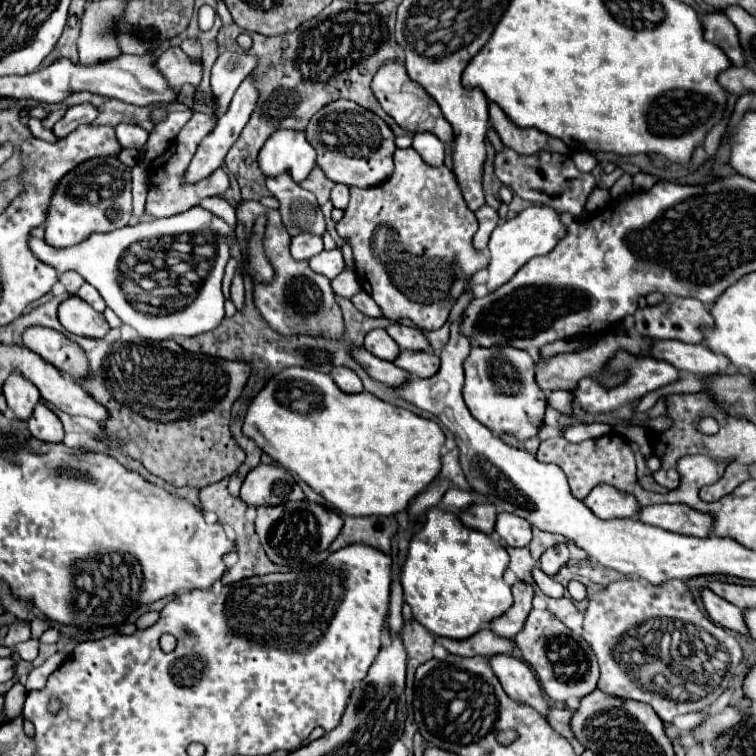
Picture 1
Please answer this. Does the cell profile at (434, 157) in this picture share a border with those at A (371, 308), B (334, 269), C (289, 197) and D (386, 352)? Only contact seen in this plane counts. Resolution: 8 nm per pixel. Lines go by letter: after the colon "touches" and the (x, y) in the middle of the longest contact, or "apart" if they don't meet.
A: apart
B: apart
C: apart
D: apart

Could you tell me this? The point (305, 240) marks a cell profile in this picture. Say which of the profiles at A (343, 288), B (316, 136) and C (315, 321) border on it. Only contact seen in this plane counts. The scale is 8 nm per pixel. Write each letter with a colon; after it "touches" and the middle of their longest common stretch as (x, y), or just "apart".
A: apart
B: apart
C: touches (291, 253)

